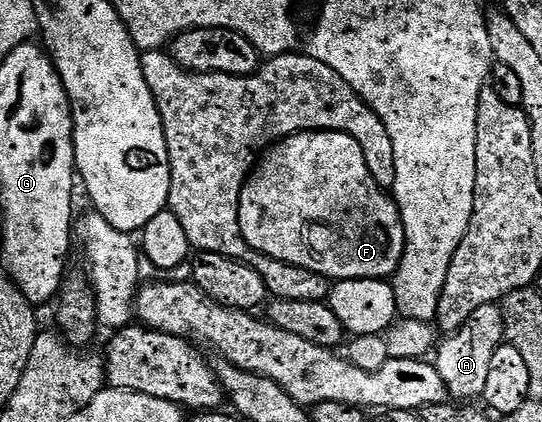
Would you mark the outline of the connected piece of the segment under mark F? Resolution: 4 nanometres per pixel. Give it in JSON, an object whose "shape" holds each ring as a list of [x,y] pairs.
{"shape":[[[295,133],[291,137],[286,137],[284,141],[279,141],[274,147],[268,148],[262,160],[252,169],[249,180],[243,184],[239,200],[239,222],[241,223],[241,235],[245,235],[245,243],[249,243],[249,247],[261,251],[266,257],[320,273],[335,281],[348,281],[349,279],[382,281],[394,278],[403,259],[403,253],[407,250],[403,212],[399,210],[394,196],[388,190],[382,189],[377,179],[373,179],[373,175],[369,175],[369,167],[365,163],[365,151],[361,151],[361,143],[357,143],[357,139],[344,133]]]}

